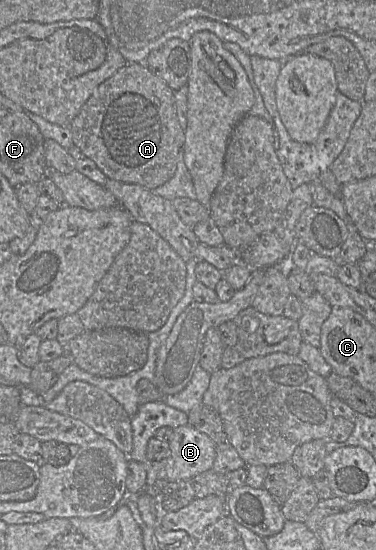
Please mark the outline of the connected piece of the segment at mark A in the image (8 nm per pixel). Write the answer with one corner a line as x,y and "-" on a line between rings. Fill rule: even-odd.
127,63
101,83
69,126
73,144
109,178
139,184
153,190
175,174
178,154
183,149
185,133
177,118
174,91
145,63

